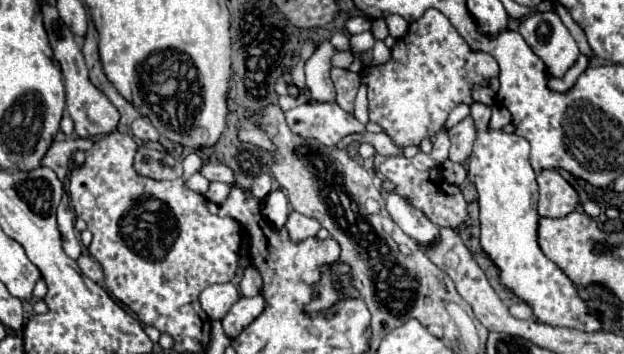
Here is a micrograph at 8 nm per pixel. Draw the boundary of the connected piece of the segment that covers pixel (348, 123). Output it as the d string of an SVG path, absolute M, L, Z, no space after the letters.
M334 102L296 106L286 112L286 122L294 134L314 138L324 146L334 146L350 132L364 132L364 124Z

